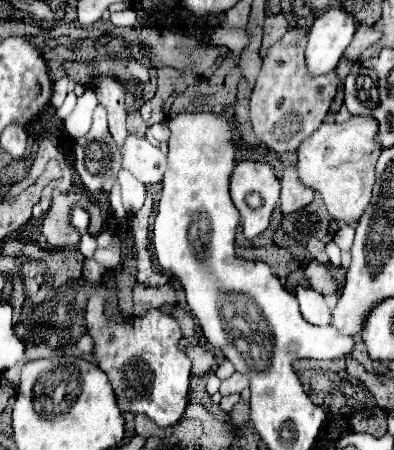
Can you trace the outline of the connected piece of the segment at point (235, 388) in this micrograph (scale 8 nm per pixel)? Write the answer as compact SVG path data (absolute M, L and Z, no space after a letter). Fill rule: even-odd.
M234 372L228 380L222 382L220 394L228 396L228 394L234 394L234 392L242 392L246 386L248 386L248 376L242 374L242 372Z

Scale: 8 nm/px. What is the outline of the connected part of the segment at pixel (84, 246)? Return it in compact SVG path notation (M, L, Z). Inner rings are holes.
M84 234L82 240L80 240L80 252L86 256L86 258L92 258L94 252L96 252L96 238L90 236L90 234Z

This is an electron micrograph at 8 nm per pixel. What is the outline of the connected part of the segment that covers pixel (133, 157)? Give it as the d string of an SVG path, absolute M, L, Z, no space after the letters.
M128 134L122 146L122 168L130 170L142 184L154 184L164 176L166 154L146 138Z

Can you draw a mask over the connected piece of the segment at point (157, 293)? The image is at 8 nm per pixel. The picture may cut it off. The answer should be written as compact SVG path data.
M136 284L134 286L134 316L142 316L152 308L162 308L166 304L176 304L176 302L178 302L176 290L170 284L166 286Z

